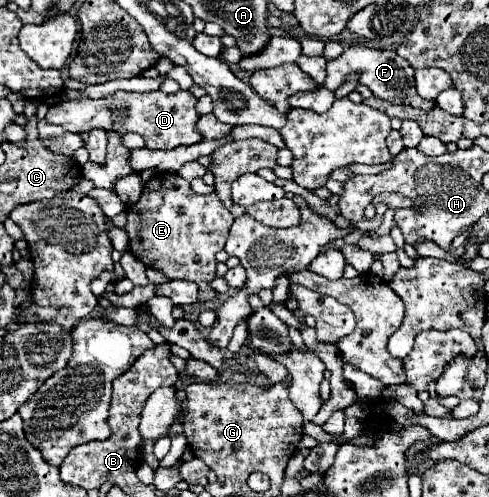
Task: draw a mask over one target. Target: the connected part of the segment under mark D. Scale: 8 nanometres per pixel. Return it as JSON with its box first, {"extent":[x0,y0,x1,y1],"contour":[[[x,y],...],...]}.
{"extent":[45,90,201,150],"contour":[[[179,90],[175,94],[165,92],[115,92],[113,96],[91,100],[91,98],[79,98],[79,100],[65,100],[47,110],[45,120],[49,124],[59,124],[69,132],[87,132],[89,128],[103,128],[103,130],[117,130],[117,132],[137,132],[143,136],[145,146],[149,150],[171,150],[181,144],[195,144],[201,140],[201,134],[197,130],[197,118],[195,112],[197,98],[187,92]]]}

